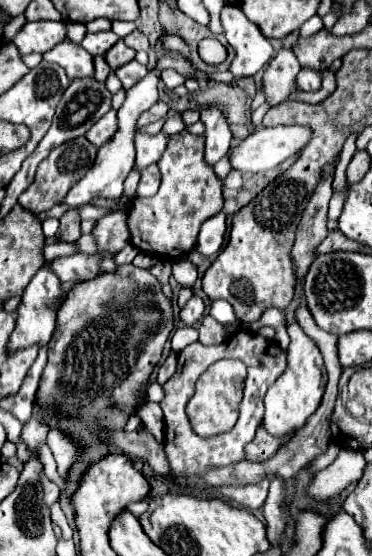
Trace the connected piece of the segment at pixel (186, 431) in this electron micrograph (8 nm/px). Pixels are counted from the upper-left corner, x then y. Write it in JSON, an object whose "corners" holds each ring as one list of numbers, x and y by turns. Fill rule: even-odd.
{"corners":[[237,330,233,334,229,334,225,338,225,342,221,344,213,344,213,346,205,346,201,342,193,342,187,348,183,348,179,352,179,366,177,372,171,380,167,380,163,384,163,400,161,400,161,408,165,414,165,458,169,462,169,478,177,484,177,486,185,486,183,474,187,476,205,476,211,468,219,468,219,466,227,466,227,464,237,464,247,460,245,456,245,446,255,438,255,432,263,420,263,396,269,390,269,386,285,372,287,368,287,354,285,350,279,348,279,344,275,340,267,340,261,334,255,332,247,332,247,330],[223,358,237,358,241,360,247,367,247,377,243,389,243,398,239,406,239,420,231,432,223,434,223,436,213,436,213,438,199,438,193,430,191,424,187,420,185,414,185,406,193,396,195,390,195,382,197,378,217,360]]}

